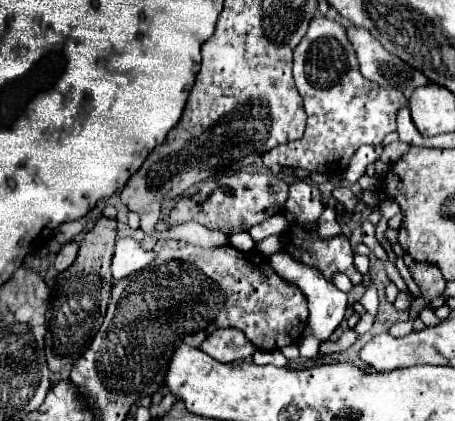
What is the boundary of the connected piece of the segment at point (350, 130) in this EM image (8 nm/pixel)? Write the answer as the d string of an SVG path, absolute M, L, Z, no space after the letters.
M315 17L307 35L295 47L293 77L309 115L307 129L299 141L277 145L269 155L263 155L265 167L281 165L317 171L329 177L343 175L353 153L363 143L379 145L387 133L397 129L397 111L407 105L401 89L383 89L361 75L353 45L347 39L347 29L325 17Z

